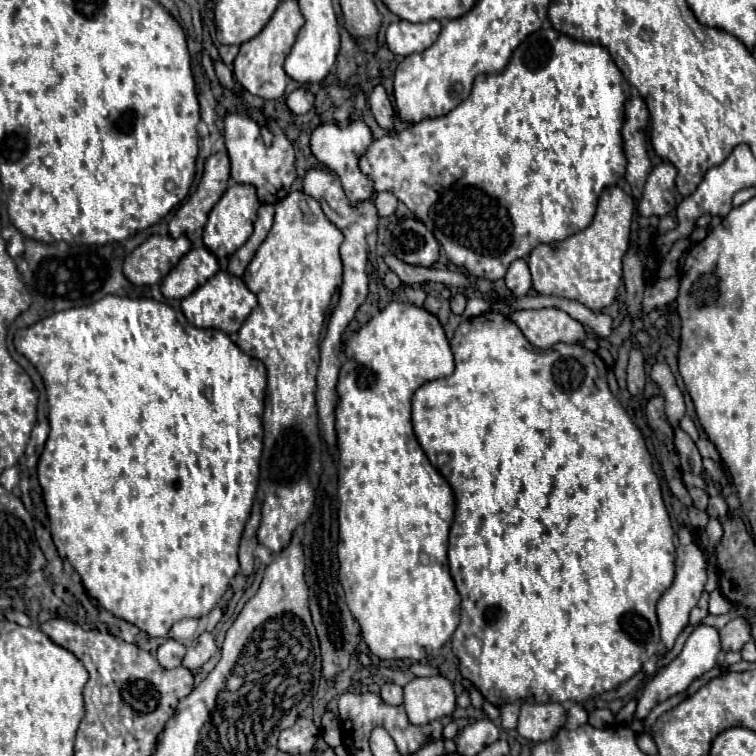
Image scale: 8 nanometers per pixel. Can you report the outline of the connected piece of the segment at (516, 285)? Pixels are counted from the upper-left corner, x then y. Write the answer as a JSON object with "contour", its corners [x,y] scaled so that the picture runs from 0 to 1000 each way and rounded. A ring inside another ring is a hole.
{"contour":[[[685,343],[675,351],[672,361],[669,361],[669,380],[675,382],[675,388],[680,393],[693,393],[698,390],[704,372],[701,372],[701,358],[698,358],[698,348],[693,343]]]}

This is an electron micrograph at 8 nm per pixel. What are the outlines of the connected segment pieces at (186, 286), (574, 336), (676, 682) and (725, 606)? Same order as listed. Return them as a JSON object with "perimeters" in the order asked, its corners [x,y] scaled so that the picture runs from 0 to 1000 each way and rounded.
{"perimeters":[[[[270,324],[257,327],[238,343],[233,356],[217,366],[214,388],[220,396],[243,396],[249,388],[270,377],[270,372],[275,372],[283,361],[288,361],[288,356],[288,343],[278,329]]],[[[735,406],[688,409],[675,417],[693,446],[712,462],[725,462],[733,454],[770,454],[775,438],[767,425]]],[[[926,824],[926,827],[913,837],[913,843],[907,845],[905,858],[899,861],[899,866],[897,866],[889,877],[884,877],[884,880],[881,880],[881,882],[878,882],[878,885],[857,903],[857,906],[854,906],[849,922],[844,925],[841,948],[844,948],[844,951],[852,951],[870,930],[881,927],[881,925],[889,922],[889,919],[902,917],[921,896],[926,896],[929,890],[939,888],[939,885],[950,877],[950,866],[952,866],[952,845],[950,845],[950,835],[947,835],[944,829],[939,829],[939,827]]],[[[952,782],[939,784],[939,795],[937,795],[937,811],[939,813],[958,813],[966,806],[968,806],[968,798]]]]}

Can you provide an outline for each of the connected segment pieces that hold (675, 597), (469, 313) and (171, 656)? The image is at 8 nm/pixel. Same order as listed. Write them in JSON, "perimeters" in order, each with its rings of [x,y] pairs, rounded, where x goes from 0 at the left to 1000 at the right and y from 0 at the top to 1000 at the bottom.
{"perimeters":[[[[899,697],[897,702],[897,724],[894,724],[894,766],[889,771],[889,776],[873,790],[870,795],[870,821],[873,821],[873,835],[876,835],[876,848],[881,853],[881,858],[889,858],[894,843],[899,840],[899,835],[907,829],[910,824],[910,811],[915,803],[921,803],[929,782],[931,782],[931,774],[934,774],[934,766],[937,766],[937,758],[934,758],[934,737],[931,737],[931,729],[926,726],[923,721],[923,713],[921,713],[921,705],[910,697]]],[[[622,396],[616,409],[614,409],[614,419],[622,422],[622,419],[630,419],[630,417],[638,417],[638,414],[646,414],[648,411],[648,401],[640,398],[640,396]]],[[[220,845],[220,848],[209,856],[209,877],[212,877],[217,885],[238,882],[238,877],[241,877],[241,872],[243,872],[243,864],[246,864],[246,856],[243,856],[238,848]]]]}

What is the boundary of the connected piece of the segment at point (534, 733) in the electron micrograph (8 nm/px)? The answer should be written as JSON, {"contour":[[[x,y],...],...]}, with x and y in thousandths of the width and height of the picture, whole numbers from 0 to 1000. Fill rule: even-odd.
{"contour":[[[690,930],[683,964],[693,978],[714,983],[733,975],[746,954],[749,946],[741,930]]]}

